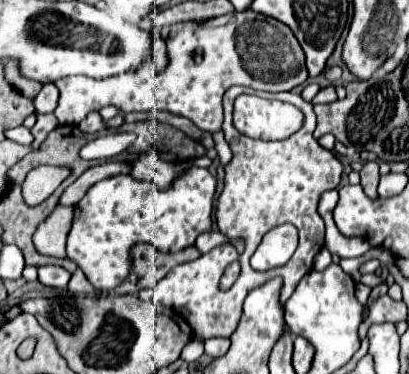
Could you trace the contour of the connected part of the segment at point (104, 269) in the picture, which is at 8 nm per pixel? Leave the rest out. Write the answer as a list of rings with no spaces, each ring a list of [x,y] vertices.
[[[190,167],[184,175],[178,175],[166,191],[158,191],[154,183],[144,183],[130,175],[102,179],[74,207],[66,247],[68,257],[96,289],[114,289],[130,273],[130,247],[134,243],[154,243],[160,251],[182,251],[194,245],[196,237],[212,227],[214,191],[216,179],[208,169],[200,167]]]

